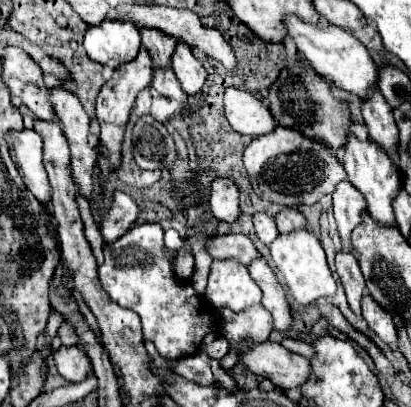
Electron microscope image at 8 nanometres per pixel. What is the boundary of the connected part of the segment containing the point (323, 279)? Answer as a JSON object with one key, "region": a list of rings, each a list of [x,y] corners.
{"region":[[[294,230],[292,234],[280,234],[270,244],[270,252],[272,252],[272,260],[274,260],[276,268],[282,272],[282,276],[286,280],[290,296],[298,304],[308,306],[308,304],[314,304],[318,298],[326,298],[326,296],[336,294],[336,282],[332,278],[332,272],[328,270],[324,250],[312,232]]]}

